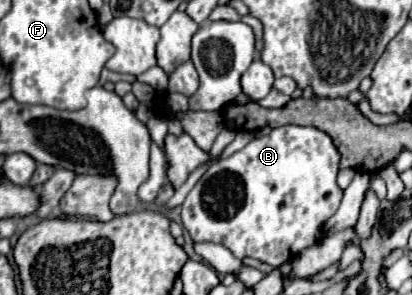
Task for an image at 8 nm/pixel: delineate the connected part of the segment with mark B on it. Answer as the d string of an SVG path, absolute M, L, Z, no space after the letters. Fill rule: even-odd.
M287 124L287 126L279 126L275 130L271 130L269 134L265 136L257 136L253 138L243 150L235 152L233 156L229 158L221 158L219 162L215 162L205 174L203 178L195 184L195 188L187 194L185 202L183 202L183 210L181 210L181 220L183 220L183 226L185 230L189 232L189 236L193 238L193 242L215 242L215 244L223 244L227 246L237 258L255 258L255 260L261 260L269 266L281 266L283 262L287 260L293 260L301 250L313 246L321 234L323 234L323 226L325 222L337 212L339 204L341 204L341 198L343 198L343 190L337 186L337 174L339 174L339 160L341 160L341 154L339 150L335 148L331 136L319 128L313 128L313 126L295 126L295 124Z

